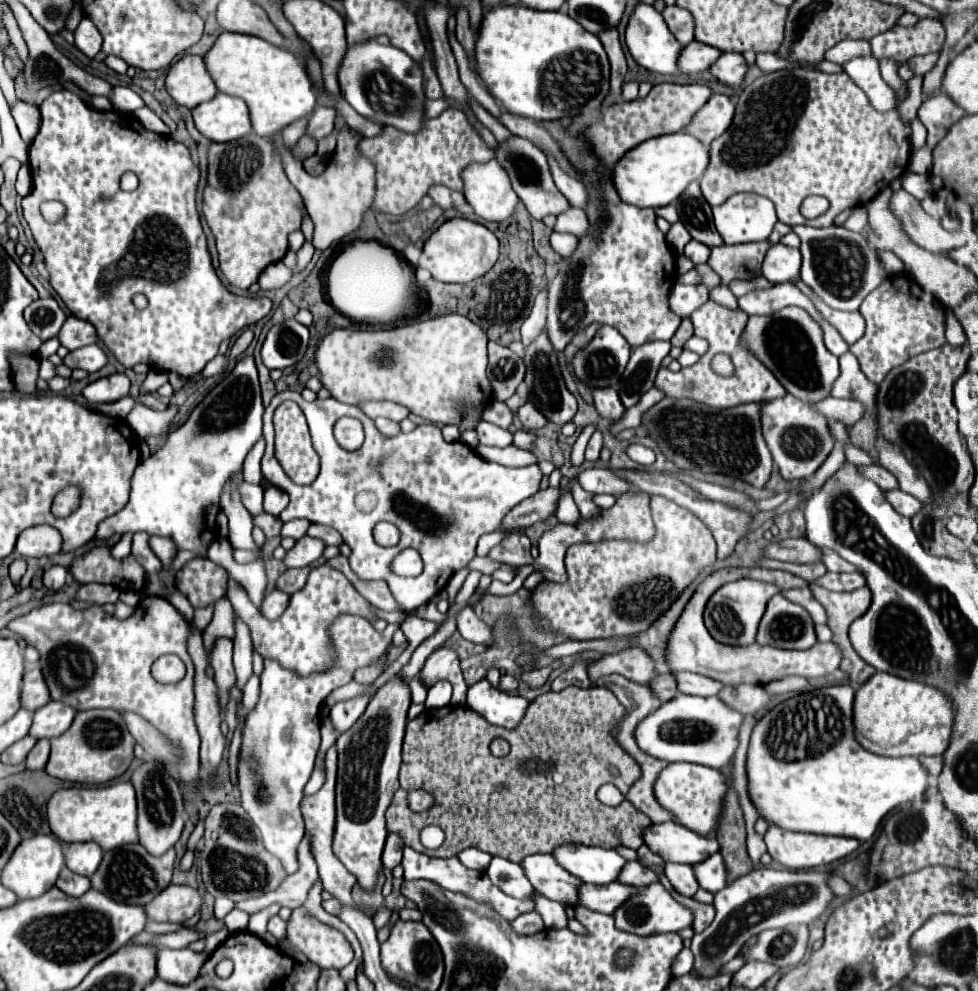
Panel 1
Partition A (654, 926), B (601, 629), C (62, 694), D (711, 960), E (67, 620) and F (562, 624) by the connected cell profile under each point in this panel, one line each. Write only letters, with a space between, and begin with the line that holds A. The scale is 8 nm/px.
A
B F
C E
D

